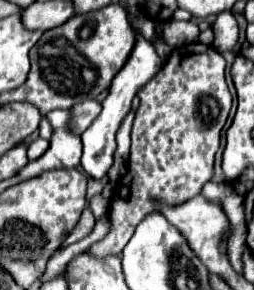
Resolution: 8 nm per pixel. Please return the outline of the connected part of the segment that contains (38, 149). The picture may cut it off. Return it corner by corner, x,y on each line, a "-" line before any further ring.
36,138
36,140
30,144
30,148
28,148
28,160
36,160
36,158
40,158
46,150
48,150
48,140
44,140
44,138

